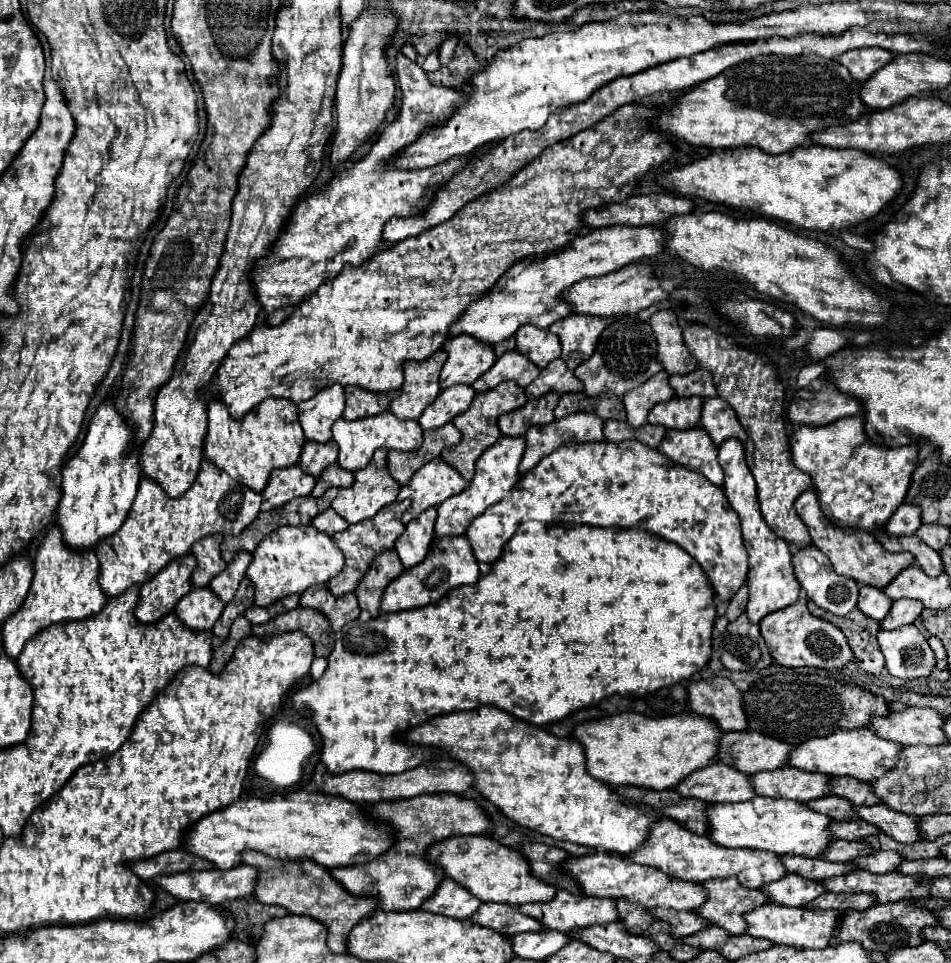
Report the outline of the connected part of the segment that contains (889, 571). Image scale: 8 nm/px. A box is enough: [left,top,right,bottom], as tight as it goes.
[795,489,915,589]

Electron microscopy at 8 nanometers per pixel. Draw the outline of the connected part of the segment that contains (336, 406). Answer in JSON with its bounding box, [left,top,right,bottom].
[297,385,345,443]

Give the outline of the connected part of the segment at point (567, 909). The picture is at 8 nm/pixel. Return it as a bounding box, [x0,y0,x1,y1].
[519,889,619,933]

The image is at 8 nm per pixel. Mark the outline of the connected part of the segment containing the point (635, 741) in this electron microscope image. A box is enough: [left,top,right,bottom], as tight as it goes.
[575,711,721,791]

